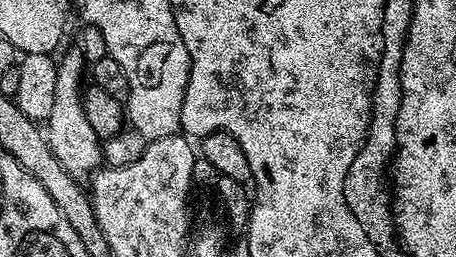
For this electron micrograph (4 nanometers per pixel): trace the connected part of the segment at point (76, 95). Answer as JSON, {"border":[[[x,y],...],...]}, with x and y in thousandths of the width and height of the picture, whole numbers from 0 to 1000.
{"border":[[[154,191],[138,222],[125,226],[127,272],[123,276],[123,385],[114,412],[114,447],[96,475],[101,553],[114,572],[114,603],[132,619],[132,650],[158,681],[158,696],[173,712],[189,712],[215,669],[228,626],[228,564],[202,510],[191,451],[184,447],[184,311],[193,284],[193,237],[180,226],[171,191]]]}

